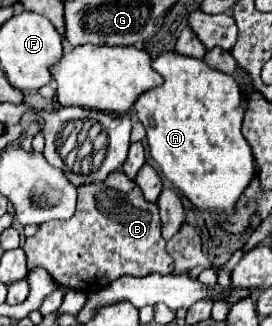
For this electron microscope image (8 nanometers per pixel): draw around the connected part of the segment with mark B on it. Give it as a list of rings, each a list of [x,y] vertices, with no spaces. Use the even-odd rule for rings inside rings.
[[[116,170],[104,182],[80,186],[72,220],[40,224],[36,236],[26,238],[22,248],[28,256],[28,268],[42,266],[62,286],[96,292],[124,274],[172,273],[174,262],[164,246],[166,240],[160,234],[158,206],[146,202],[140,188],[122,170]]]

